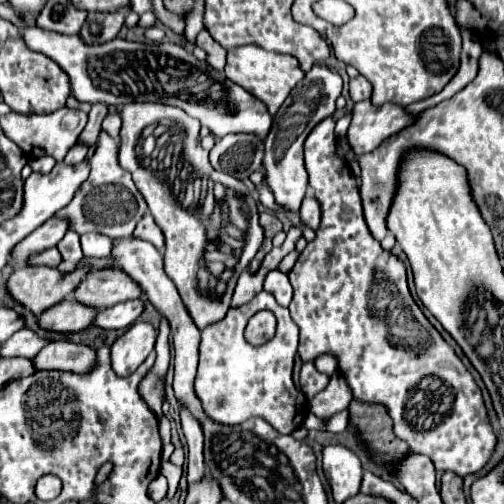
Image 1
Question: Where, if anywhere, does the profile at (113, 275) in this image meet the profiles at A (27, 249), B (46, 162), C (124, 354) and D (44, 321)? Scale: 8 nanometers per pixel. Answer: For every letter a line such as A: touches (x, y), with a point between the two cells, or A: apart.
A: apart
B: apart
C: apart
D: touches (83, 304)

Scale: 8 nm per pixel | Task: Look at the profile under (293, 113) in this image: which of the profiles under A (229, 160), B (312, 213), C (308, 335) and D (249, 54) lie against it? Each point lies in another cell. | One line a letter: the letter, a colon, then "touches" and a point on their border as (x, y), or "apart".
A: touches (263, 155)
B: touches (299, 207)
C: touches (303, 149)
D: touches (288, 94)

